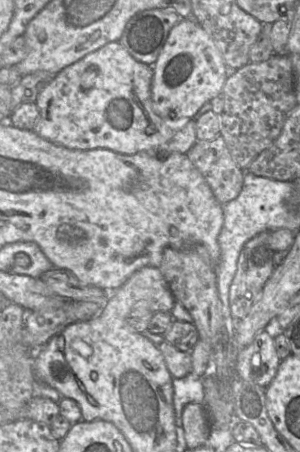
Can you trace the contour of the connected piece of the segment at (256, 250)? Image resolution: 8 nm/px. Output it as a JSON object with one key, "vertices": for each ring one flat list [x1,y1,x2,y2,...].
{"vertices":[[263,231,242,248,237,271,229,289,229,306,235,320,245,317,259,297,284,252,275,252,270,244,270,231]]}

